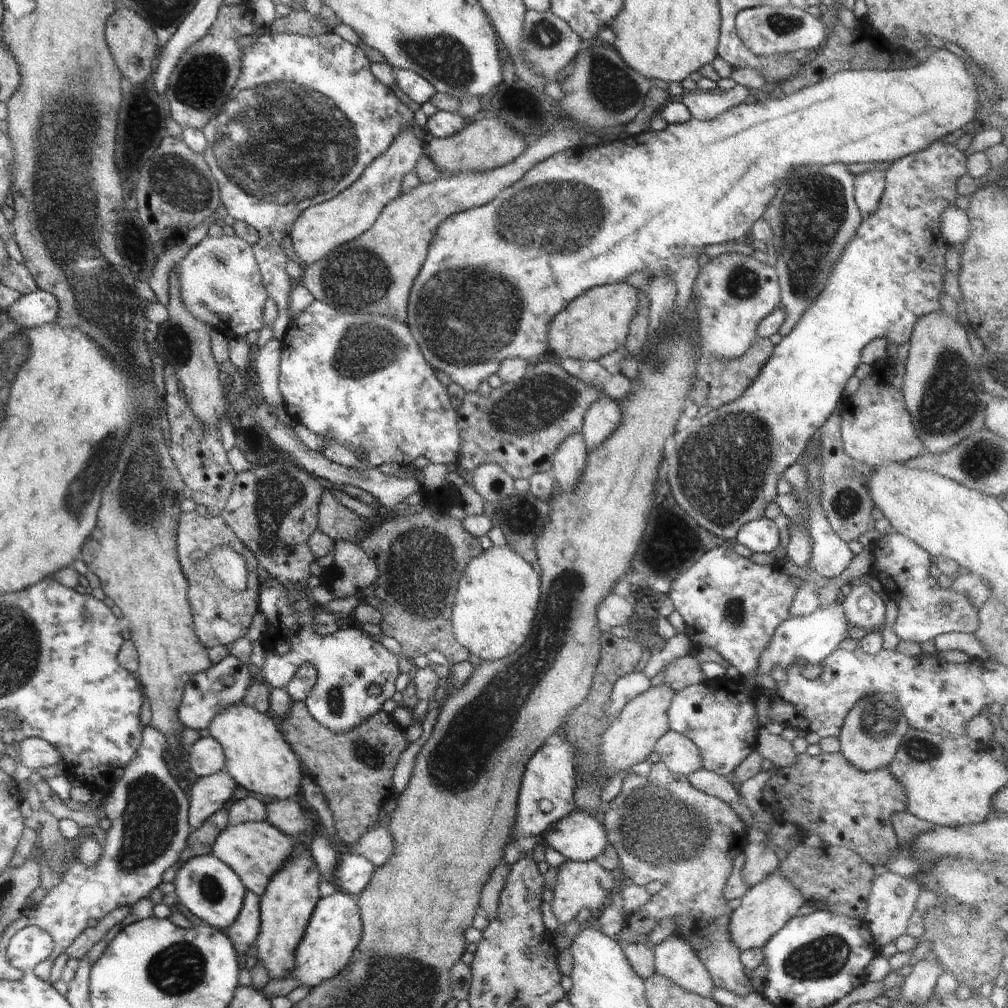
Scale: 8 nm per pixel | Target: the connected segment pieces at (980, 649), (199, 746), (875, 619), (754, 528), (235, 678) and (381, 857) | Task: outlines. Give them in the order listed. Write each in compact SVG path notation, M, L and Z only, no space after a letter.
M974 633L940 634L933 642L938 653L958 650L958 652L964 652L968 659L978 658L982 662L993 662L992 656L986 652L986 648L982 646L982 642L974 636Z
M213 737L200 738L191 749L187 750L186 757L192 772L198 778L203 778L225 769L222 746Z
M867 583L850 584L852 592L844 604L846 620L855 628L864 628L874 633L874 628L886 622L884 600Z
M763 517L744 524L735 539L752 553L770 553L779 546L779 529L773 520Z
M228 655L226 658L220 660L218 664L212 663L212 666L208 670L196 674L186 684L181 704L178 708L179 722L184 724L185 728L192 728L194 730L208 728L210 722L212 722L212 718L220 710L224 710L226 706L238 704L238 702L244 699L250 683L249 679L248 666L239 658L236 658L236 656Z
M379 823L364 832L360 840L350 848L344 848L351 854L360 854L368 858L376 869L388 863L388 856L392 854L392 834L390 834L386 823Z

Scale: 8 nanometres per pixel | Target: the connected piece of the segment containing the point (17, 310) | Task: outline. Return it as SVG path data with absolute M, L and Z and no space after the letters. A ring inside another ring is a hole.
M37 289L22 295L10 308L3 311L3 316L10 316L24 328L32 329L44 324L56 324L59 305L54 294Z

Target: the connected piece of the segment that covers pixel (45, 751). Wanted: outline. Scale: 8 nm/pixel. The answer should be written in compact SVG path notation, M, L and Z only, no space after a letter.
M32 737L22 740L20 750L18 750L18 760L20 765L32 768L38 772L40 768L45 768L62 762L60 752L45 742L44 740Z

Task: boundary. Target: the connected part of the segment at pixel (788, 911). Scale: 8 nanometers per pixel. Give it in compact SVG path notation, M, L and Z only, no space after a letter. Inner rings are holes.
M774 870L774 874L768 876L764 882L749 888L741 899L740 906L732 911L732 916L728 918L728 934L732 938L732 944L736 944L740 953L751 949L762 949L766 942L788 923L788 920L797 916L799 908L805 902L798 888L790 884L780 874L780 870Z

